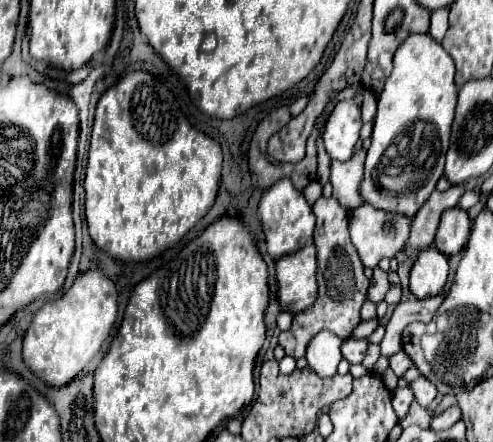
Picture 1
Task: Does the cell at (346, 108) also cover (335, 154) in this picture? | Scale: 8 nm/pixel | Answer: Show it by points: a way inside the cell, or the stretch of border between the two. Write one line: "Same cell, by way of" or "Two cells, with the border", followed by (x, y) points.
Same cell, by way of (333, 146)

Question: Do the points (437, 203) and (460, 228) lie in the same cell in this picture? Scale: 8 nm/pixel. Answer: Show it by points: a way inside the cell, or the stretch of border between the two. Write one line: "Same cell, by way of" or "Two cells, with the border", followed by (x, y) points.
Two cells, with the border (434, 246), (434, 238), (439, 226), (441, 215), (446, 210), (457, 207)

